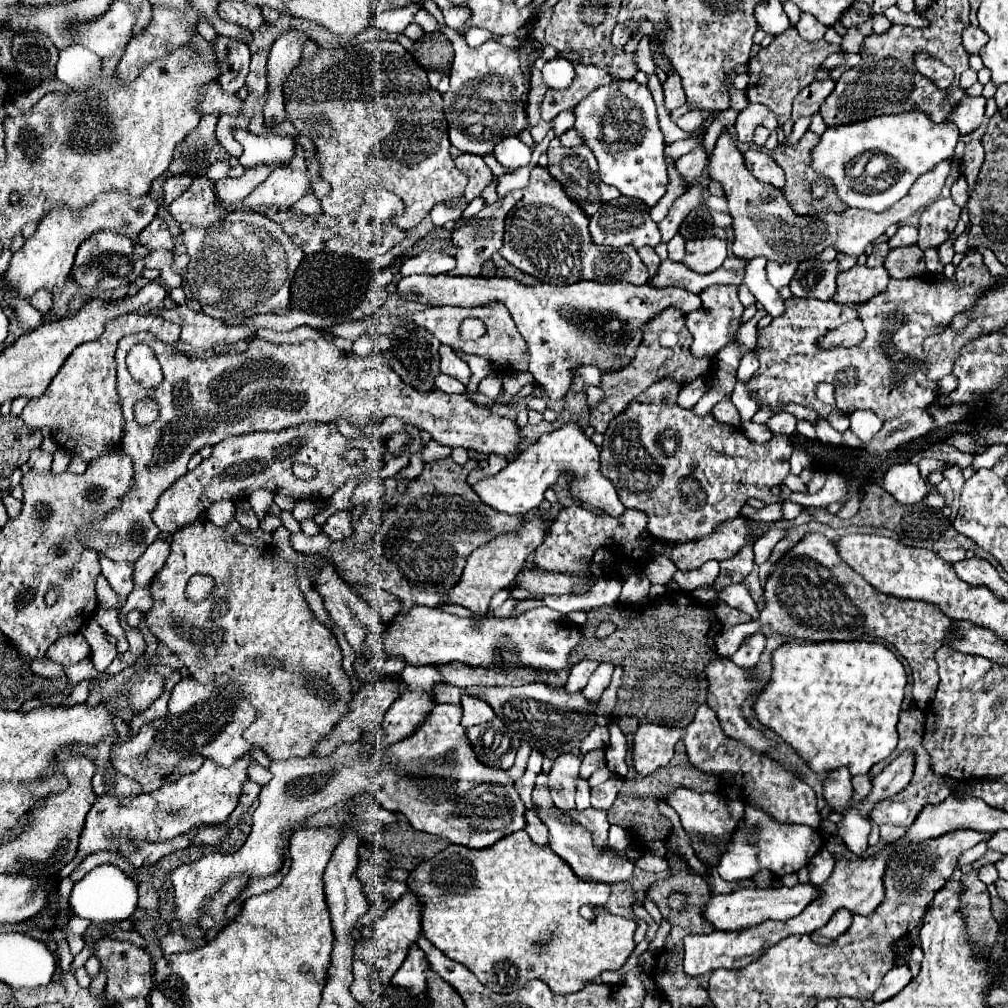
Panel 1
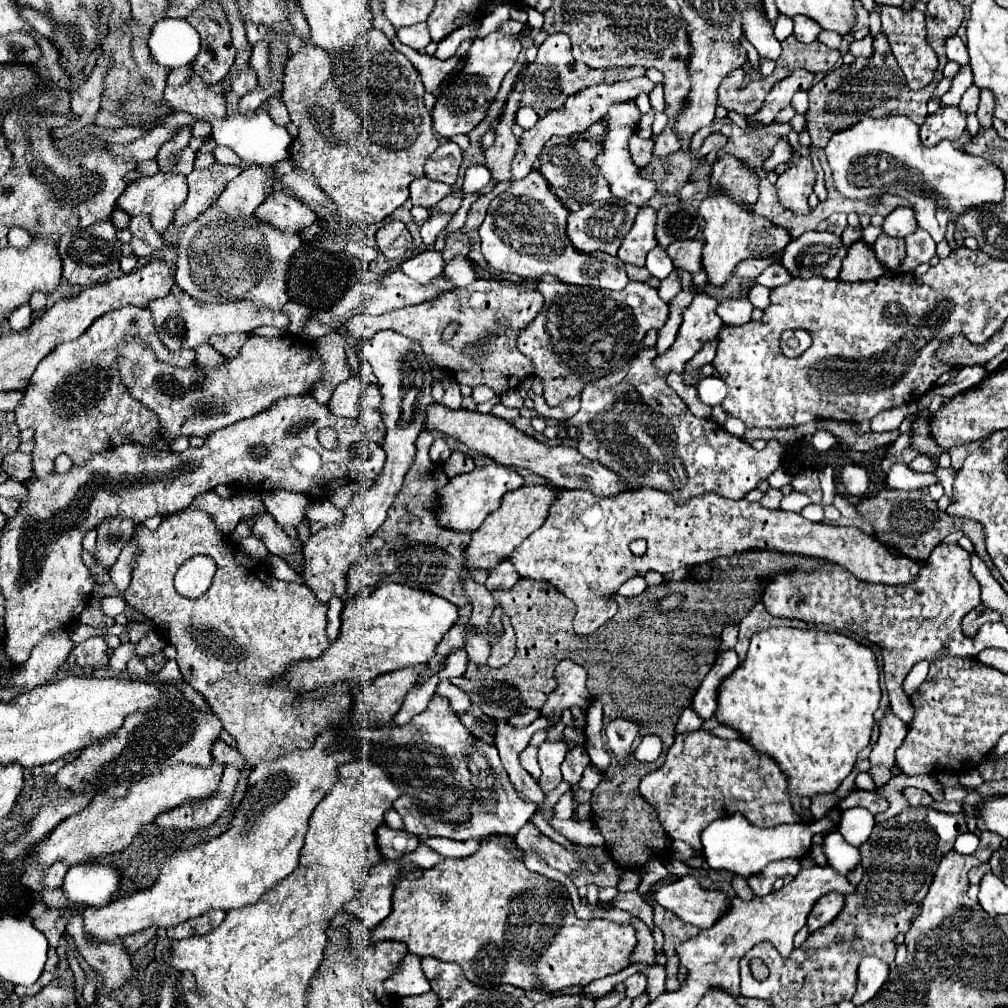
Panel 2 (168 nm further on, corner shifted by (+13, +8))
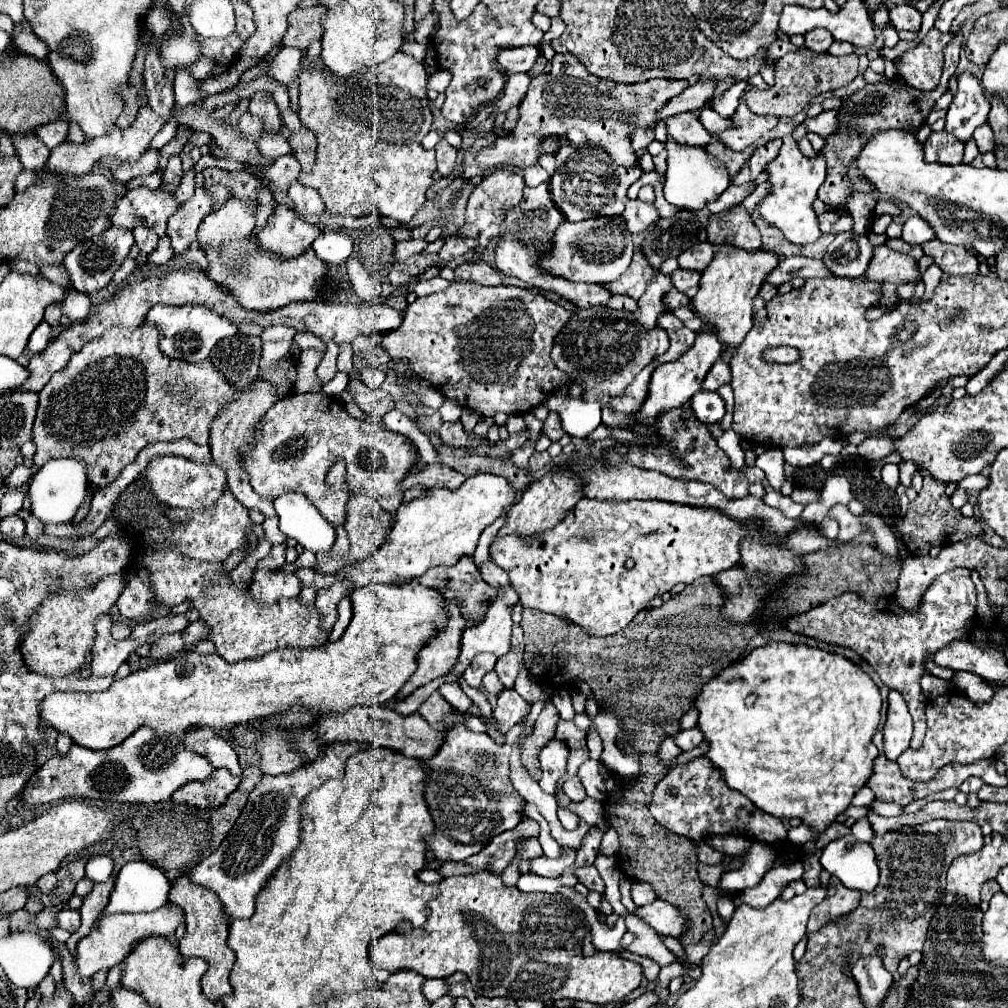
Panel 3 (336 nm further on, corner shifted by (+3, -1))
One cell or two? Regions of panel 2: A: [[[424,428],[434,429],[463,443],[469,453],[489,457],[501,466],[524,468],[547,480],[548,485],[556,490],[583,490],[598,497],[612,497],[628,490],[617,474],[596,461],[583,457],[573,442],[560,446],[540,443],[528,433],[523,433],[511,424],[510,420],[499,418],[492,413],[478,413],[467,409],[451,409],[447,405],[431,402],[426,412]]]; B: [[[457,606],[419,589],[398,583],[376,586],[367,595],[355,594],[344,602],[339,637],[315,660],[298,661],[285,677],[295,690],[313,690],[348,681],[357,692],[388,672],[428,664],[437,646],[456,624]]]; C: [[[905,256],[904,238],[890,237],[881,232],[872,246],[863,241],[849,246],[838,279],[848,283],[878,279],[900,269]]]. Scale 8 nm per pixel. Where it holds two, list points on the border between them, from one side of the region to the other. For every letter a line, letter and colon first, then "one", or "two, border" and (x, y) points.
A: one
B: one
C: two, border (872, 246), (874, 256), (889, 272)

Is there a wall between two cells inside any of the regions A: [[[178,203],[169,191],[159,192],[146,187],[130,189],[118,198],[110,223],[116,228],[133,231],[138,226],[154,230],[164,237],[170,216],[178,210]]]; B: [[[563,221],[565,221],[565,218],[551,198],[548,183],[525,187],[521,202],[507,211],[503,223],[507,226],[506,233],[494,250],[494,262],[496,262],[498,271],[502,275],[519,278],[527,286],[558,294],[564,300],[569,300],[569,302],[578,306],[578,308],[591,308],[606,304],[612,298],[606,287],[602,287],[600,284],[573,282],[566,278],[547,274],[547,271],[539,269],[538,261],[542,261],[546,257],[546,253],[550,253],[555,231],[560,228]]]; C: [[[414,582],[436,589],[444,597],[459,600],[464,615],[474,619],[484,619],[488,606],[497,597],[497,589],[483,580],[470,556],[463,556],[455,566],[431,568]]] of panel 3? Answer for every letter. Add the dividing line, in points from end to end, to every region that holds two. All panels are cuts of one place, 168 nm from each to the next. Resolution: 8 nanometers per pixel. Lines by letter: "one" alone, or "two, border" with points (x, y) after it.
A: one
B: one
C: one

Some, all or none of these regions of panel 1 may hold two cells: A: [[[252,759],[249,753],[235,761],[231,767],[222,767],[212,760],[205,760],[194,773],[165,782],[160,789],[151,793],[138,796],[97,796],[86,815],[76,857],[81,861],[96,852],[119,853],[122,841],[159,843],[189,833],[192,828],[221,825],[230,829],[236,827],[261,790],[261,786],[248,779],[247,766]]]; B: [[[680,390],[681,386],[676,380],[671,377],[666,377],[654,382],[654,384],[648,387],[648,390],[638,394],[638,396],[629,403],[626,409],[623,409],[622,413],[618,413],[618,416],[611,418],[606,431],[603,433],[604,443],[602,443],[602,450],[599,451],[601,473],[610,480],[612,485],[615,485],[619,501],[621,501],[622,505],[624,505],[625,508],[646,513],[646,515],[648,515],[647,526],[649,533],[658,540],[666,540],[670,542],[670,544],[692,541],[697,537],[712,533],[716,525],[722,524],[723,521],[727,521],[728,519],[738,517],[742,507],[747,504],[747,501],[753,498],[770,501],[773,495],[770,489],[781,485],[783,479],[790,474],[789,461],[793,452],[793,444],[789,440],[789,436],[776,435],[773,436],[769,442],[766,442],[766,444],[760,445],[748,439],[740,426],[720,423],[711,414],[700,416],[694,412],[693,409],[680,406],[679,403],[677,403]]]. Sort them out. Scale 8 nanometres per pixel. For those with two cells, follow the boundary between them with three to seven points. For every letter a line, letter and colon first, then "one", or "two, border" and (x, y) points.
A: two, border (248, 779), (241, 786), (241, 793), (237, 798), (237, 803), (223, 824)
B: one

